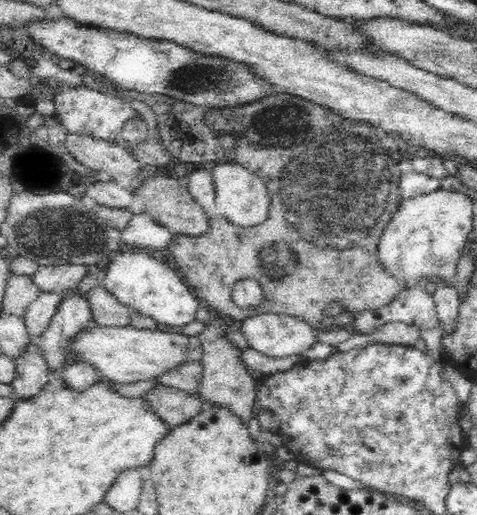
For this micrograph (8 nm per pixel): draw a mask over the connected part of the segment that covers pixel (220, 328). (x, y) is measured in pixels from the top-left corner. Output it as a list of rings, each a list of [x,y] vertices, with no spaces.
[[[219,314],[217,318],[212,316],[209,321],[209,326],[202,332],[198,334],[200,341],[203,343],[204,355],[202,358],[202,363],[204,366],[203,378],[201,379],[199,398],[204,401],[208,401],[210,404],[219,405],[221,407],[227,407],[229,411],[240,418],[246,426],[249,425],[250,421],[255,417],[257,411],[257,388],[260,384],[259,378],[251,369],[249,370],[245,367],[245,364],[241,362],[241,349],[238,344],[231,342],[226,336],[229,332],[237,331],[237,321],[232,317],[227,316],[227,319],[231,319],[231,322],[225,322],[225,317],[223,314]]]

